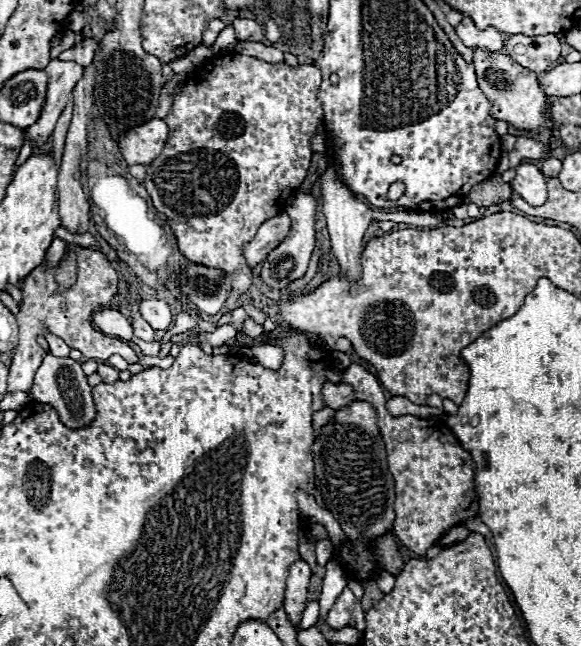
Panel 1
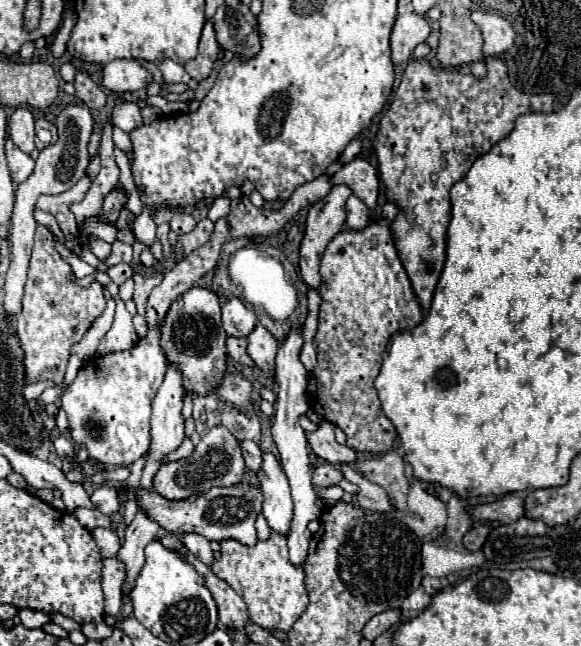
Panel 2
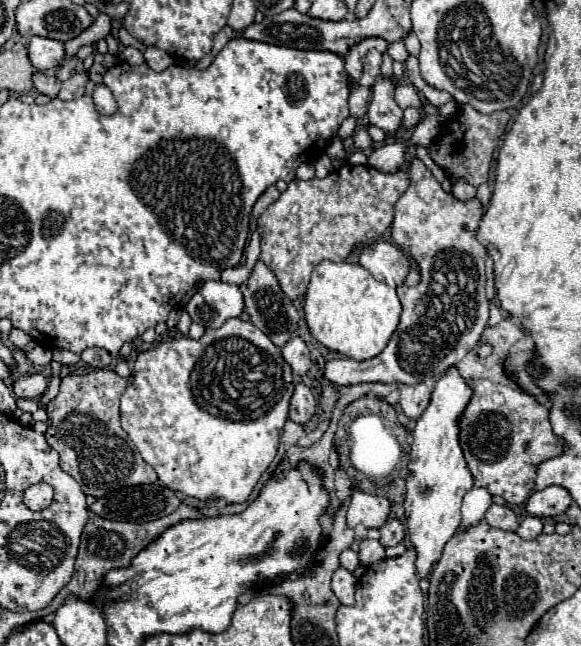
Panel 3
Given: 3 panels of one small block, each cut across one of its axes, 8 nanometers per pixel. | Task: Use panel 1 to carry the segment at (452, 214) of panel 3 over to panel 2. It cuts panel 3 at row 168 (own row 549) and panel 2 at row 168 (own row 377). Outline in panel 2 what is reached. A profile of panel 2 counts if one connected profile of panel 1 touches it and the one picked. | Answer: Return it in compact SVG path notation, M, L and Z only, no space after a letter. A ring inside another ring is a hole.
M362 158L344 164L332 178L330 184L346 184L368 208L376 206L378 200L378 174L376 170Z

